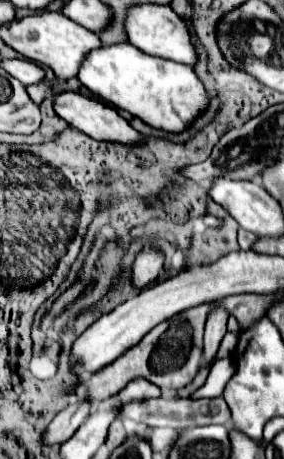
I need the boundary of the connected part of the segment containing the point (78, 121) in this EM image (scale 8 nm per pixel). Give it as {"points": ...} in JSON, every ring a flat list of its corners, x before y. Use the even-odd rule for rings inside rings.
{"points":[[60,91,54,95,54,111,72,127,84,131,86,135,98,139,98,141,114,141,114,143,126,143,126,145,134,145,138,141,142,141,142,135,138,131,134,131,128,121,124,121,118,111,110,105,106,105,100,99,94,97,86,97,82,93,76,91]]}

